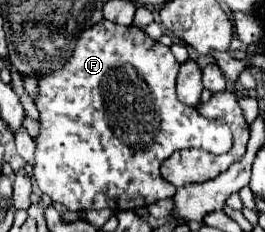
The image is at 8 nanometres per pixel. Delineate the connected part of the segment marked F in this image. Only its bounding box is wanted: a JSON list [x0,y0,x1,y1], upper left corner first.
[33,20,233,212]

